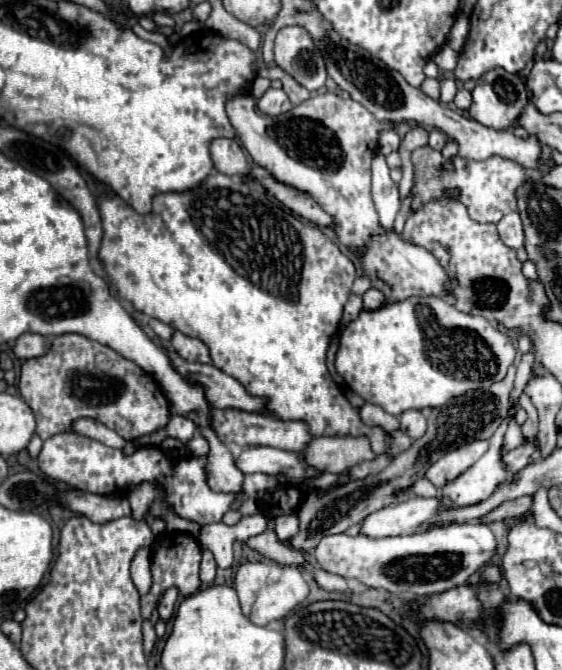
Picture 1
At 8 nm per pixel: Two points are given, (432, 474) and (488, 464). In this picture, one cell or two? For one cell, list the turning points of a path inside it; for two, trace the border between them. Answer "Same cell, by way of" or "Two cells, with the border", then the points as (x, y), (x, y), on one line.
Two cells, with the border (439, 491), (449, 481), (456, 479), (461, 473), (472, 467), (489, 450), (490, 442), (488, 441)

